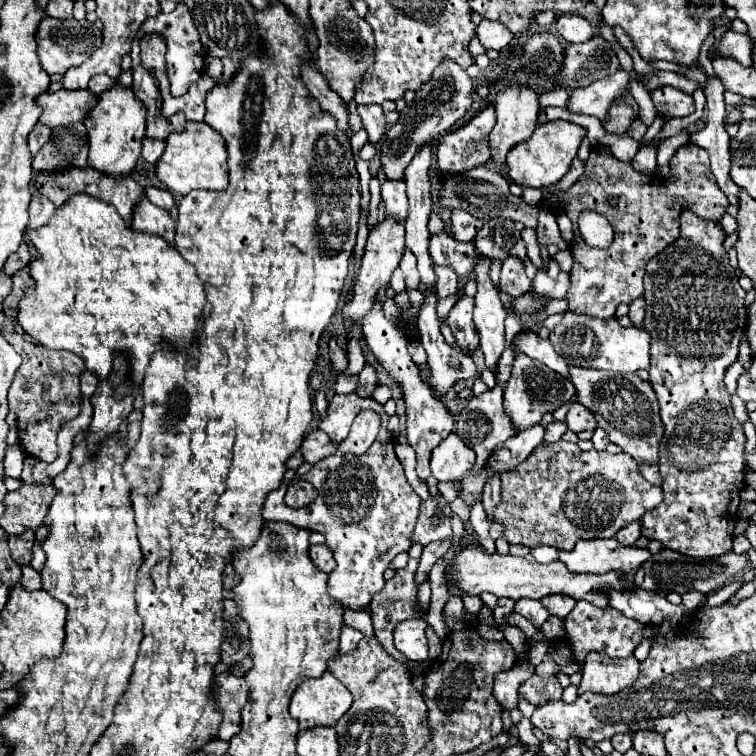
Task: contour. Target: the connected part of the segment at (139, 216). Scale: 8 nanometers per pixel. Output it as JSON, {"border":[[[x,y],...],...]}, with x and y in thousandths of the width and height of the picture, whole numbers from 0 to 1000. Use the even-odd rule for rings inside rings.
{"border":[[[190,257],[190,262],[185,262],[185,272],[180,272],[180,278],[177,278],[175,302],[190,304],[190,307],[198,307],[198,310],[209,310],[217,317],[230,320],[233,294],[225,288],[225,283],[220,278],[204,272]]]}

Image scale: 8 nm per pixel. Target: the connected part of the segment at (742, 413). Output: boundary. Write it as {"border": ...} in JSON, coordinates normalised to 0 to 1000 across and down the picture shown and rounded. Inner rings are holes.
{"border":[[[968,524],[968,540],[971,540],[971,550],[979,561],[984,561],[989,556],[989,542],[987,542],[987,534],[976,526],[976,524]]]}

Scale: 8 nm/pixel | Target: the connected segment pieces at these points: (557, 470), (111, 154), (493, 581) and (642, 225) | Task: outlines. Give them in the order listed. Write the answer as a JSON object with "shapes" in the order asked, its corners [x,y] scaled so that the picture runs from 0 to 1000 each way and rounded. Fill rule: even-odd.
{"shapes":[[[[741,582],[735,587],[714,587],[709,595],[677,624],[664,632],[664,667],[653,677],[653,688],[667,693],[667,709],[675,720],[693,722],[733,722],[738,728],[757,728],[765,714],[810,712],[820,698],[839,688],[847,688],[857,675],[876,664],[873,643],[854,638],[844,622],[844,614],[831,601],[807,601],[791,595],[767,595],[765,587]]],[[[153,108],[148,116],[130,127],[130,138],[114,153],[111,167],[119,185],[116,217],[148,235],[172,233],[180,212],[185,209],[188,183],[193,177],[193,146],[190,138],[185,138],[185,132],[180,130],[180,124]]],[[[619,717],[598,741],[593,757],[587,759],[590,765],[590,778],[606,778],[603,788],[635,788],[638,783],[648,783],[659,791],[677,791],[677,794],[688,794],[688,791],[706,791],[706,794],[717,794],[725,786],[749,786],[757,788],[762,794],[778,794],[780,799],[791,802],[791,804],[802,804],[804,802],[804,791],[802,791],[802,780],[804,778],[815,778],[815,780],[831,780],[831,778],[841,778],[839,770],[828,770],[828,775],[820,772],[820,762],[823,759],[759,759],[754,757],[746,743],[735,741],[728,746],[717,746],[709,743],[704,733],[685,738],[685,735],[664,735],[664,733],[651,733],[646,735],[640,730],[640,722],[635,717]]],[[[907,190],[897,196],[892,209],[886,212],[889,235],[884,238],[860,235],[841,228],[833,214],[815,212],[802,193],[784,194],[774,226],[780,222],[783,228],[778,225],[775,233],[765,238],[751,254],[741,257],[730,267],[730,272],[746,270],[746,278],[759,296],[762,331],[754,331],[759,341],[759,352],[757,352],[757,378],[751,384],[751,413],[804,423],[812,421],[815,407],[765,407],[765,344],[767,344],[767,362],[772,365],[770,373],[780,378],[778,381],[780,386],[791,386],[796,392],[796,399],[802,399],[804,405],[815,405],[820,399],[836,399],[847,394],[852,386],[849,368],[857,344],[865,341],[870,333],[876,333],[884,323],[894,320],[894,315],[899,312],[897,286],[902,275],[915,275],[915,280],[923,283],[926,288],[950,294],[960,280],[963,265],[960,257],[947,246],[947,235],[942,235],[937,225],[937,204],[918,190]],[[770,278],[788,278],[791,283],[804,288],[804,294],[810,294],[812,320],[807,323],[807,328],[802,331],[775,328],[775,323],[767,320],[770,315],[765,307],[765,283]]]]}

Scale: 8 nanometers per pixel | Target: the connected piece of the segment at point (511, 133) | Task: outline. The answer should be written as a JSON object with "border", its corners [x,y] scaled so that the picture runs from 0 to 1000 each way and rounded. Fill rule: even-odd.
{"border":[[[677,114],[677,116],[669,116],[664,119],[656,132],[653,132],[653,143],[656,143],[656,153],[659,153],[659,161],[653,167],[653,172],[648,175],[646,180],[646,190],[648,190],[648,198],[651,198],[651,214],[659,225],[667,225],[669,222],[669,204],[677,193],[683,193],[685,188],[693,188],[704,180],[706,169],[712,167],[709,156],[712,156],[712,148],[714,148],[714,140],[712,140],[712,130],[706,124],[706,119],[701,116],[690,116],[690,114]]]}

